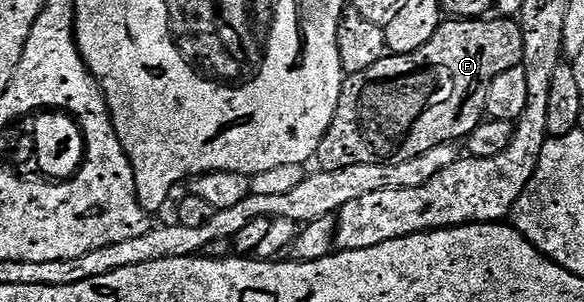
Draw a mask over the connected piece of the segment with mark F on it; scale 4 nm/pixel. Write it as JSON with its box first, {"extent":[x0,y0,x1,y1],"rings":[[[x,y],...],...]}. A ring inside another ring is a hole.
{"extent":[355,18,523,164],"rings":[[[513,18],[442,19],[435,38],[421,49],[425,61],[415,62],[413,69],[396,76],[377,76],[367,80],[359,102],[355,104],[355,124],[365,150],[371,156],[371,164],[408,164],[411,158],[427,154],[431,146],[464,141],[480,126],[485,116],[487,86],[495,82],[499,74],[523,64],[523,34],[520,23]]]}

